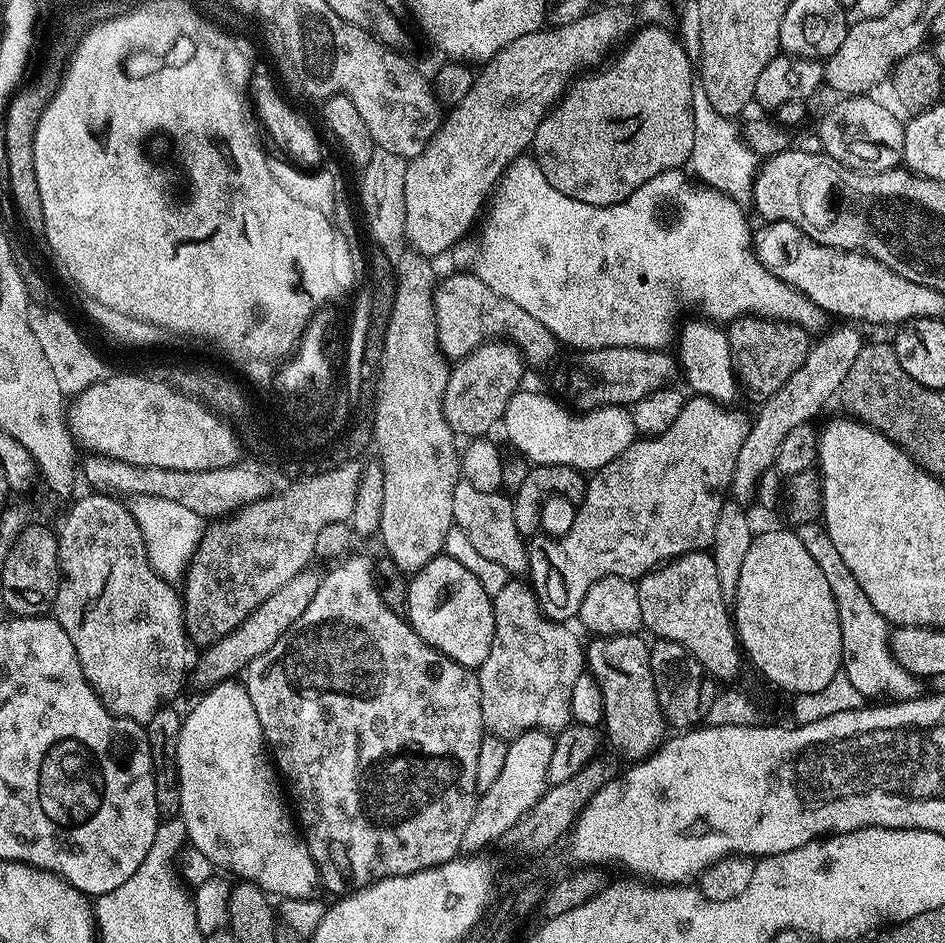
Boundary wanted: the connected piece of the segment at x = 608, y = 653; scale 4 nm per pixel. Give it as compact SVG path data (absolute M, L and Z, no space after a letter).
M629 634L626 636L597 635L586 644L586 668L596 680L596 685L604 695L603 727L608 727L608 740L628 759L628 762L639 762L652 755L665 739L666 721L658 694L654 690L654 674L650 666L650 644L643 640L643 635Z

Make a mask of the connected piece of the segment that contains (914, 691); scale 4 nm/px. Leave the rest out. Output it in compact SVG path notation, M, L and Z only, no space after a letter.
M815 522L802 524L795 529L797 538L810 550L810 558L818 562L826 583L830 585L830 594L834 594L834 602L838 606L838 622L842 630L842 646L844 659L842 661L843 675L848 675L848 684L860 696L869 696L869 701L876 702L881 696L884 702L903 702L915 700L921 695L921 681L907 672L892 653L890 643L890 625L888 621L880 624L884 617L874 610L874 602L866 598L866 590L858 586L858 578L846 566L842 554L838 554L834 542L830 542L830 534L825 530L823 523Z

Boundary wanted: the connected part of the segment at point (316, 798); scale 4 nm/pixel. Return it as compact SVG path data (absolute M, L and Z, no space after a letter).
M352 554L333 568L336 569L321 582L316 594L311 595L309 606L297 618L295 624L265 653L249 662L246 669L246 687L250 694L250 702L254 702L254 710L264 731L271 759L279 775L286 781L290 796L292 791L292 796L296 799L298 828L316 869L320 872L321 885L336 892L335 894L347 894L356 891L357 888L368 888L371 884L377 884L379 880L409 876L427 868L437 868L438 865L457 859L461 855L463 838L474 818L478 803L478 746L486 735L486 729L482 718L479 675L473 669L463 668L448 656L428 647L426 641L412 629L412 625L401 613L399 616L384 605L384 600L376 589L376 580L372 577L371 558Z

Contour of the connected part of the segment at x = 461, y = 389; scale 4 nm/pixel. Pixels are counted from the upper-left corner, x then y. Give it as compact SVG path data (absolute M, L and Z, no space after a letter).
M497 338L478 346L453 367L456 369L449 374L448 381L442 384L442 403L446 422L457 437L487 437L488 431L503 421L510 398L521 391L524 362L526 364L525 353L516 344Z

